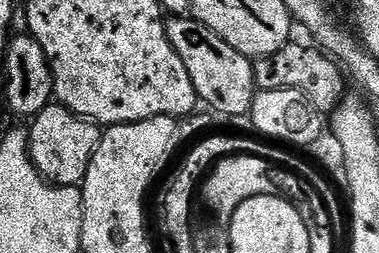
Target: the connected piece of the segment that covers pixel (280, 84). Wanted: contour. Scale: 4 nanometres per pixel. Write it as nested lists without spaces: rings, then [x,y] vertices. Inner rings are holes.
[[[286,44],[282,47],[282,51],[278,51],[269,57],[259,58],[253,64],[252,70],[256,76],[257,90],[282,91],[283,89],[297,89],[311,96],[313,107],[320,110],[321,114],[331,114],[339,109],[345,100],[345,74],[340,66],[335,65],[322,50],[313,47],[311,44],[308,44],[309,46],[296,44]]]

